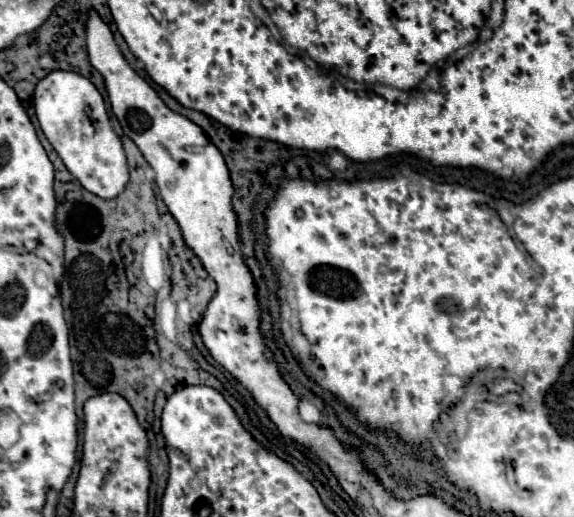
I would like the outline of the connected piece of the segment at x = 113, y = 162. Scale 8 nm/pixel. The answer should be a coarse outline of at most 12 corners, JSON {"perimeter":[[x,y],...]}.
{"perimeter":[[78,73],[36,85],[40,129],[102,199],[129,181],[100,91]]}

